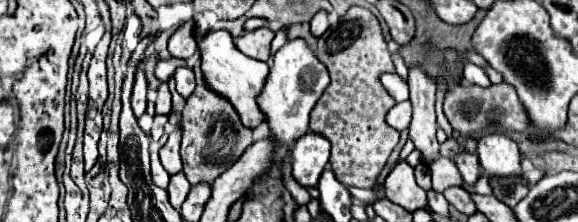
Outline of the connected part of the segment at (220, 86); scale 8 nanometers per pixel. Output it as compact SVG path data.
M198 31L196 37L198 37L200 55L202 55L202 73L204 73L206 87L216 95L224 97L236 109L244 127L248 129L258 127L262 123L262 113L258 109L256 95L262 91L262 85L268 77L268 65L240 53L228 31L208 31L208 33Z

